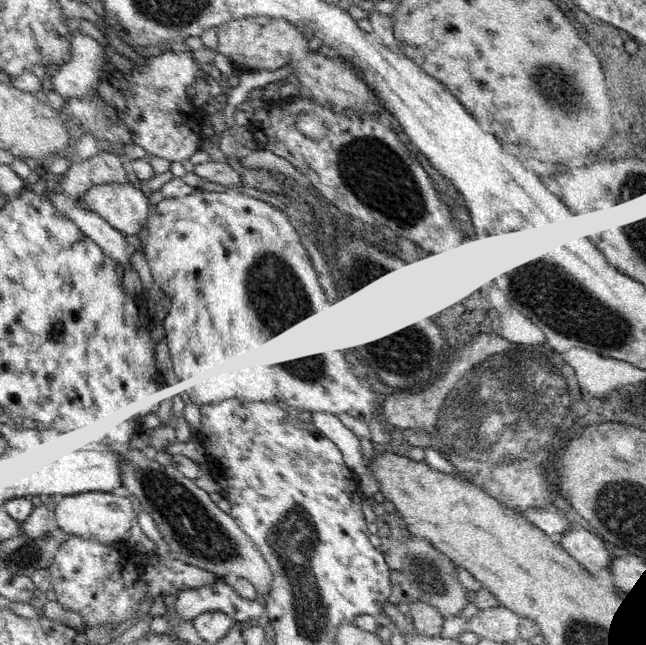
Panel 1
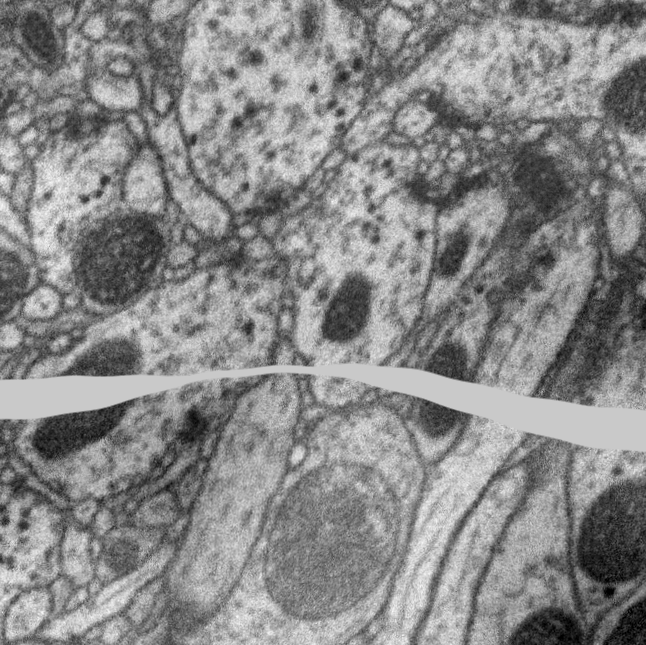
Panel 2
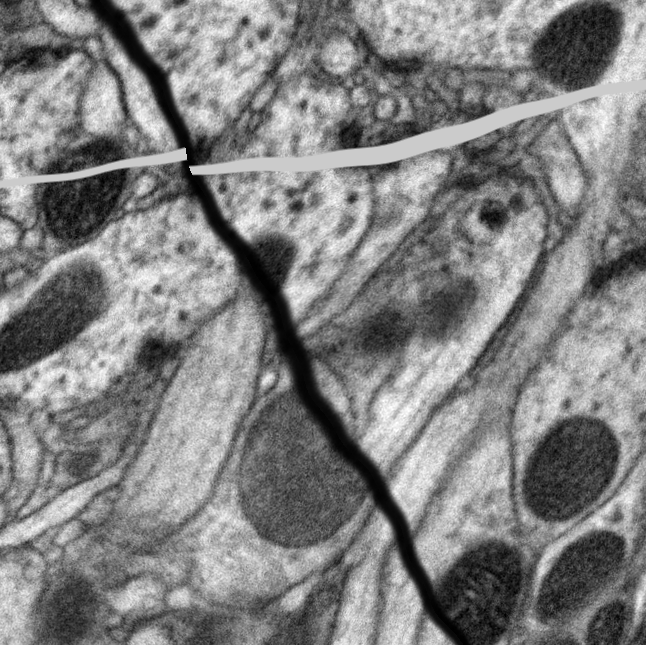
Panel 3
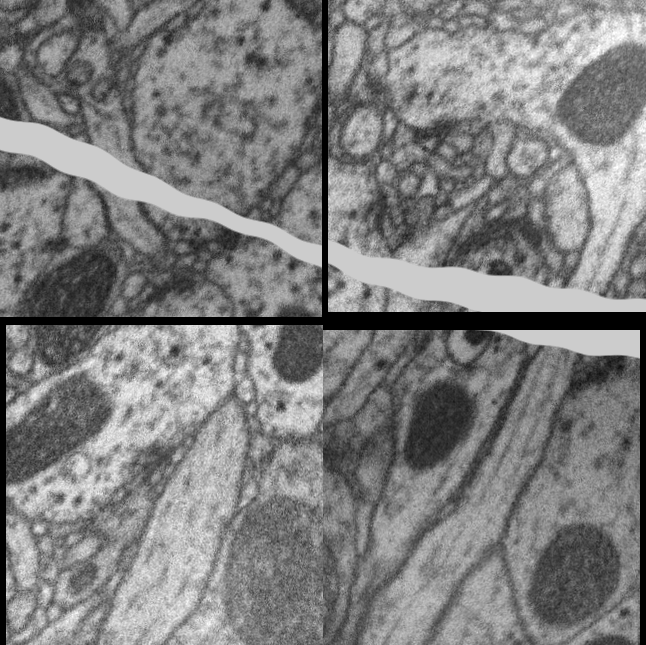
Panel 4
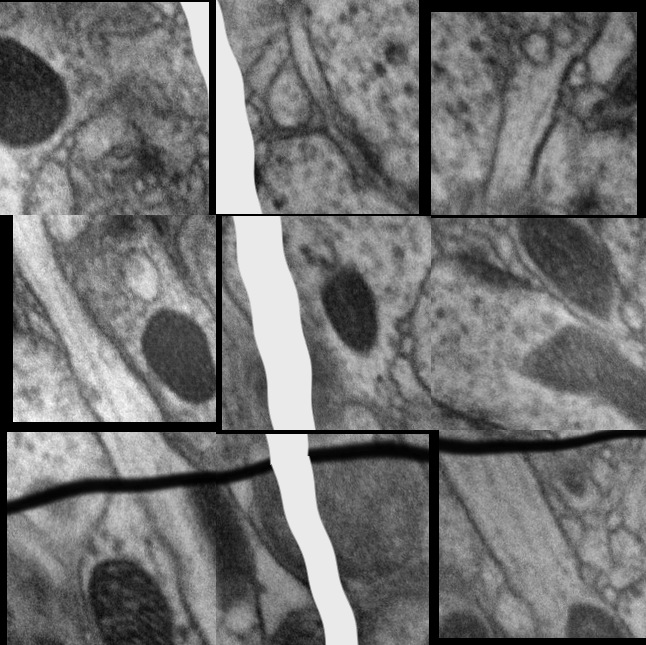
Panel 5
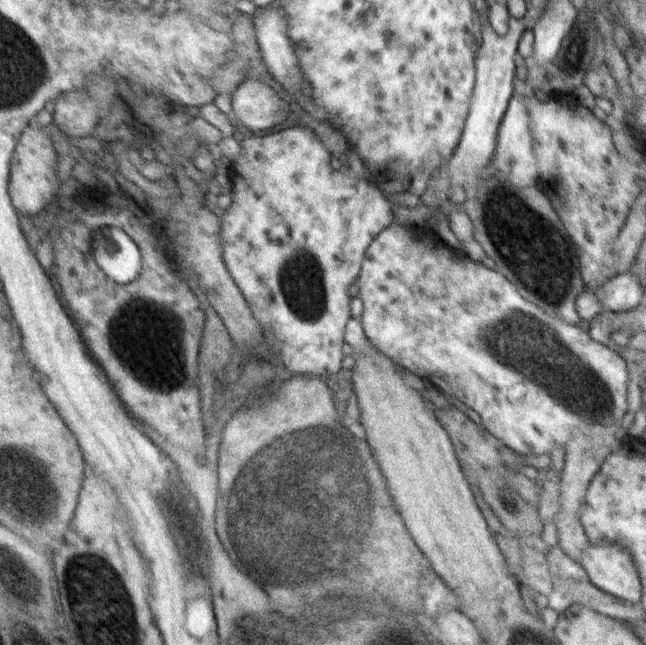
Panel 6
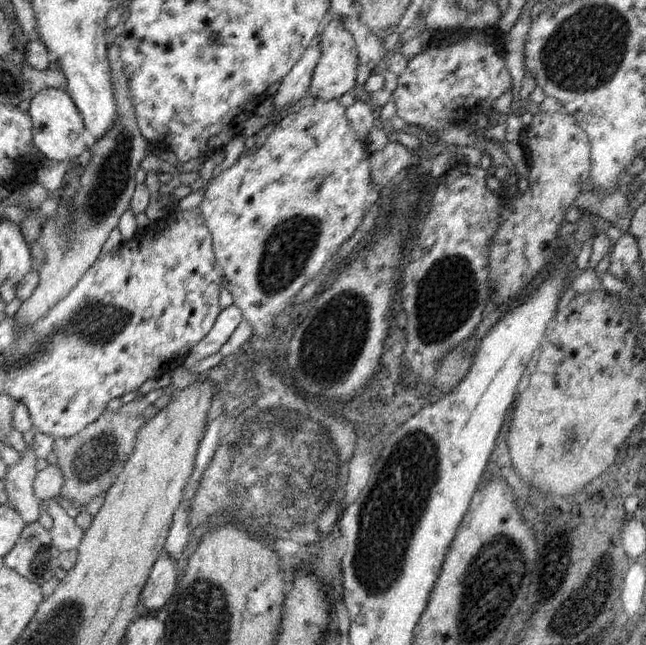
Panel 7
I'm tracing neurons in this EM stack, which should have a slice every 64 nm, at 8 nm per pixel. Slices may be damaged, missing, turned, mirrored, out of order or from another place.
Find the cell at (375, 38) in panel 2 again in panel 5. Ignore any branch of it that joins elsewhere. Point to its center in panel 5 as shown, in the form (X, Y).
(309, 69)

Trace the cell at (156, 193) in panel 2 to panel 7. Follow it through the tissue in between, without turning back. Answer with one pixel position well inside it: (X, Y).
(55, 114)

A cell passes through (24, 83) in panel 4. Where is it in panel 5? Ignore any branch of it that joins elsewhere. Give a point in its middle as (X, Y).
(617, 41)

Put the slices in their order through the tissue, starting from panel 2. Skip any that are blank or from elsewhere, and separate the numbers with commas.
2, 3, 4, 6, 5, 1, 7

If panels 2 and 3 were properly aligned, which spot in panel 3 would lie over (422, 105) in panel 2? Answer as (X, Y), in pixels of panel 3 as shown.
(351, 44)

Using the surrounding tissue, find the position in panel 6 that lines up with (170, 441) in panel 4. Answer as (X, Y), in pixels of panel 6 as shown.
(426, 371)

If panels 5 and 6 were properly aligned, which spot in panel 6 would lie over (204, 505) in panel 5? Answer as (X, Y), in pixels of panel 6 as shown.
(166, 516)

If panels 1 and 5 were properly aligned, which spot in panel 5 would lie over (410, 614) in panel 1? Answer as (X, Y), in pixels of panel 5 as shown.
(609, 462)

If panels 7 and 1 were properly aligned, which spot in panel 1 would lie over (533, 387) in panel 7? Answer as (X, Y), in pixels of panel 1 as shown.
(488, 109)

